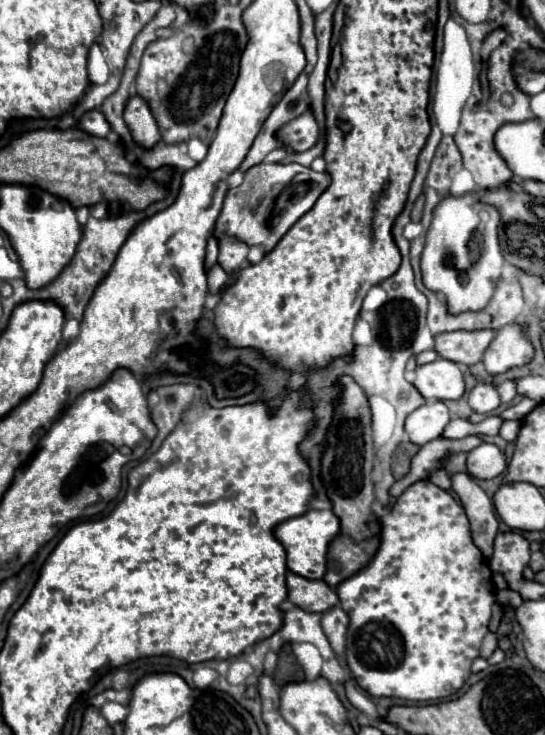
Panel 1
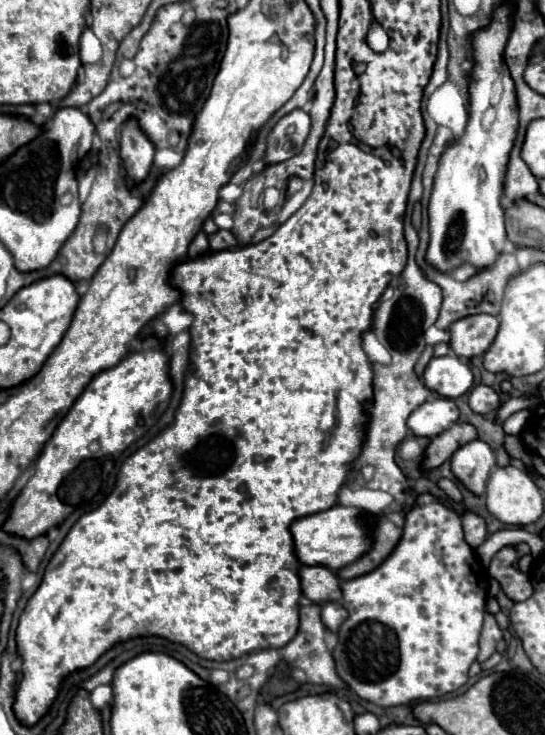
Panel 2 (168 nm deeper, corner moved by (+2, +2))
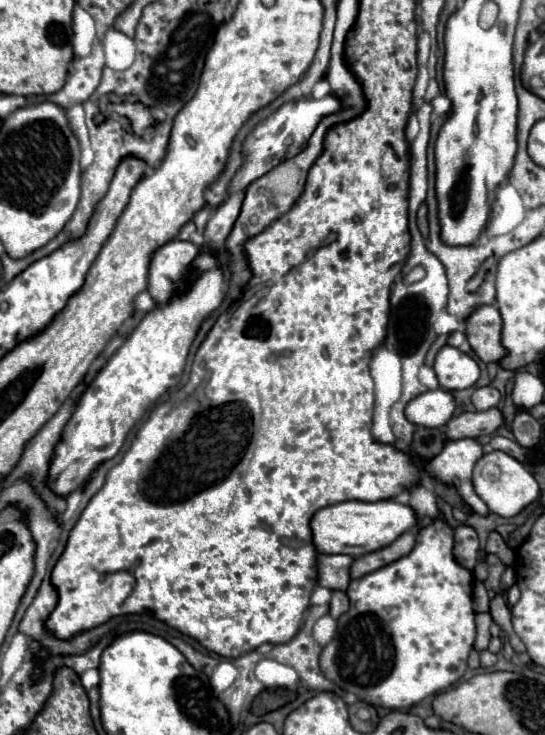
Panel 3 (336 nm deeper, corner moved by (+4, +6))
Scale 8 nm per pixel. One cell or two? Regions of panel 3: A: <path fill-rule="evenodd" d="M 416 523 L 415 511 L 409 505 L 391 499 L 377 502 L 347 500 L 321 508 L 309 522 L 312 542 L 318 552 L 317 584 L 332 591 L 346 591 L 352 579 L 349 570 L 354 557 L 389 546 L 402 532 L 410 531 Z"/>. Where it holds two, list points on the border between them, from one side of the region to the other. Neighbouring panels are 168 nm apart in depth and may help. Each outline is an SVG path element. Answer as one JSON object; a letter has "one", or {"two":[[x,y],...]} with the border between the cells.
{"A":{"two":[[318,554],[340,553],[353,557]]}}

